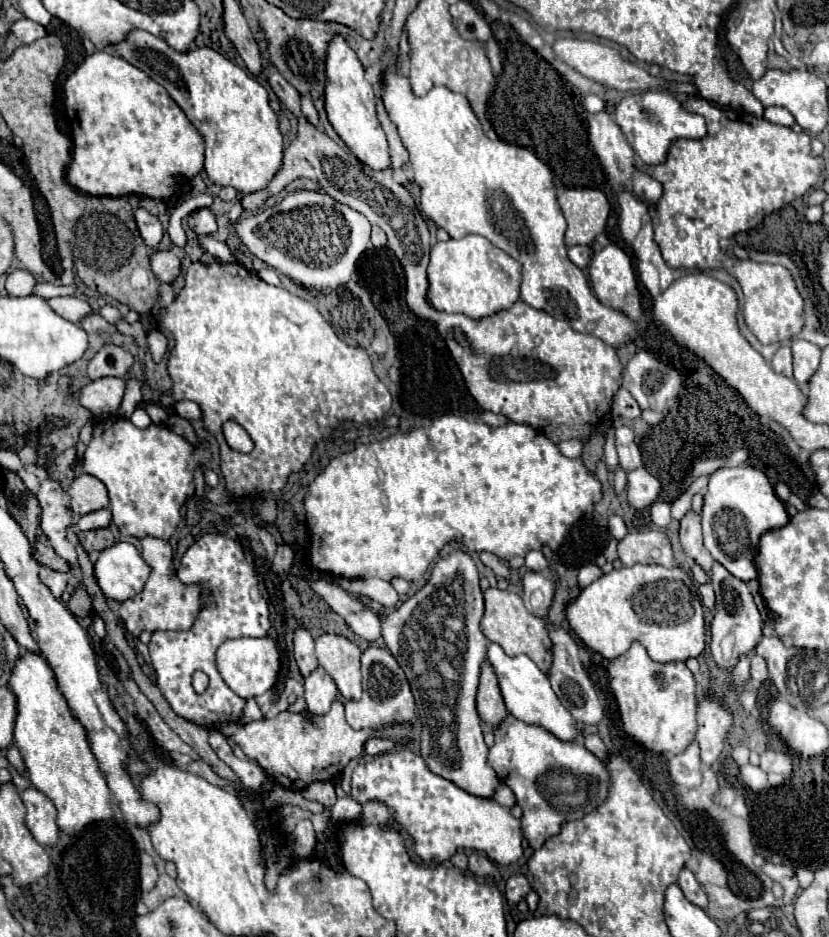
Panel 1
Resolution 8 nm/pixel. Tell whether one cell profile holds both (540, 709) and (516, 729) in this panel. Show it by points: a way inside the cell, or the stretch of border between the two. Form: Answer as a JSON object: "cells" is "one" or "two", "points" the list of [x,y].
{"cells":"two","points":[[509,713],[518,720],[523,720],[528,724],[543,726],[562,742],[582,742]]}

